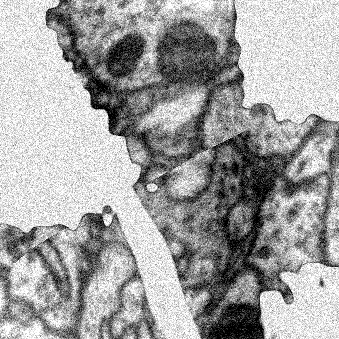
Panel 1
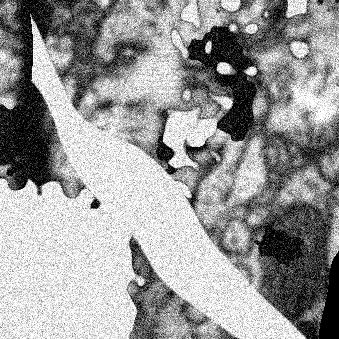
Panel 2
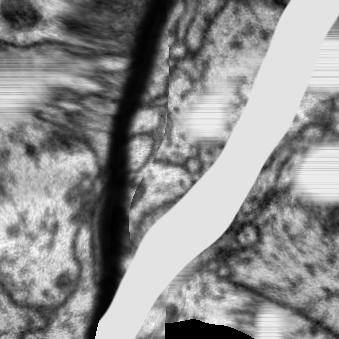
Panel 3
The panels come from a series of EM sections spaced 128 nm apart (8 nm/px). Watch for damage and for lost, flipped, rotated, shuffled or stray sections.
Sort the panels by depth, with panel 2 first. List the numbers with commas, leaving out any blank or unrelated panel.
2, 1, 3

